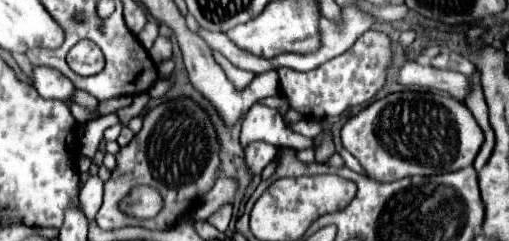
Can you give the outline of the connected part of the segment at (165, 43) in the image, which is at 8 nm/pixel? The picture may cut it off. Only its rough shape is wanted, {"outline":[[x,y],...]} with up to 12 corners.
{"outline":[[158,36],[148,54],[156,64],[172,58],[170,38]]}

